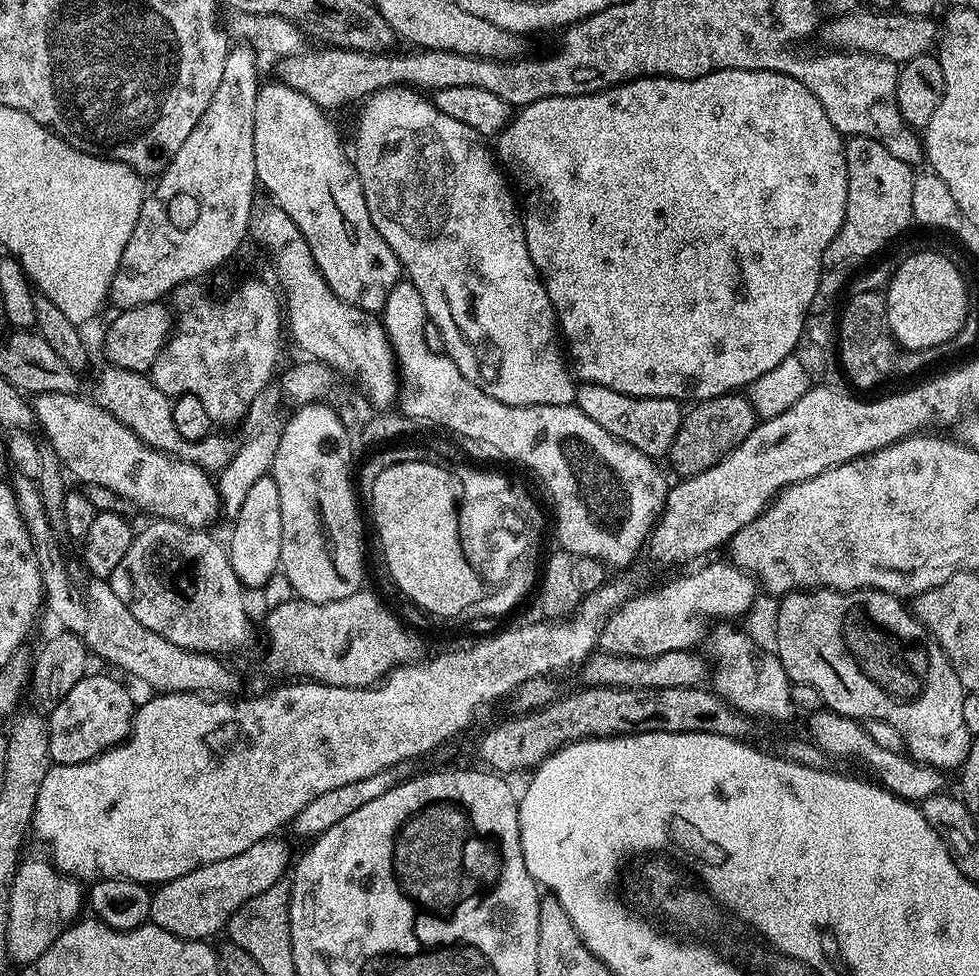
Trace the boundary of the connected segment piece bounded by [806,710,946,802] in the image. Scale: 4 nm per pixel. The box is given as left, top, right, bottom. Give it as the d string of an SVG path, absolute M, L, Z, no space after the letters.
M819 710L809 715L806 722L808 732L812 735L809 736L811 743L815 744L825 757L838 756L842 760L848 760L851 756L857 756L870 771L880 775L878 780L883 787L904 800L919 802L945 789L945 773L941 769L932 768L929 764L917 764L915 760L910 764L904 764L904 752L882 750L882 746L876 745L874 738L866 734L863 723L859 720L853 720L852 717L837 712Z

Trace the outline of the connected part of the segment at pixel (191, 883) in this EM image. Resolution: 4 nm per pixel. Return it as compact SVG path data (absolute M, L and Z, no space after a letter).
M280 838L254 842L254 846L250 846L250 850L242 850L242 854L234 854L234 858L222 858L218 862L210 862L198 870L190 870L190 874L182 874L182 878L174 878L170 882L159 885L152 892L148 919L162 930L166 930L178 938L207 941L212 938L208 936L214 935L215 932L223 933L229 918L243 904L250 902L250 898L254 898L254 894L262 894L262 890L270 890L270 886L274 886L274 882L285 879L289 868L288 848L280 841Z

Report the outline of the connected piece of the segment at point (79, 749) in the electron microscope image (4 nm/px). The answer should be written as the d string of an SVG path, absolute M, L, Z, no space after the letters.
M94 672L84 675L70 689L70 694L47 713L53 764L81 764L92 760L104 749L121 744L132 730L134 703L127 686L119 684L112 676Z

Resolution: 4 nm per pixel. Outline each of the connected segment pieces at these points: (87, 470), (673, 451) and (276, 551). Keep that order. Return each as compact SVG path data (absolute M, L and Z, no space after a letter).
M41 392L31 401L36 423L49 436L63 467L84 484L97 484L108 492L125 496L140 508L149 508L153 517L173 520L188 528L207 529L221 515L216 480L203 468L177 456L168 456L150 447L114 414L91 399L70 392Z
M727 392L725 396L693 403L684 413L678 434L674 434L674 442L666 457L667 463L672 463L677 477L697 476L702 470L717 464L728 452L733 452L756 429L757 423L754 406L744 394Z
M269 474L258 478L246 493L242 510L234 517L232 537L226 540L230 566L245 589L260 588L280 568L282 546L282 501L278 498L278 486Z

